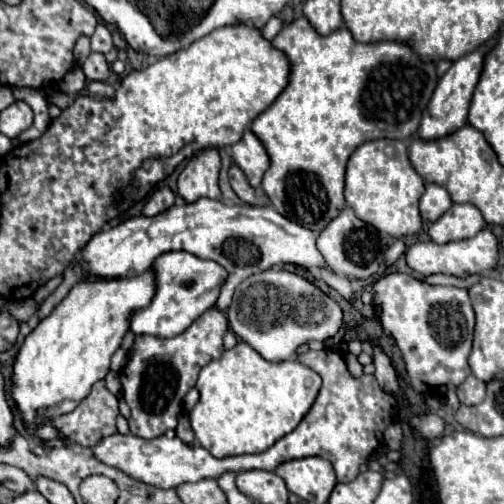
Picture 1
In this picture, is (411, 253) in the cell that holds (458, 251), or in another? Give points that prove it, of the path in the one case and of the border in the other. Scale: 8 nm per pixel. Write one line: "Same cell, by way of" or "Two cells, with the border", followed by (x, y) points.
Same cell, by way of (435, 250)

